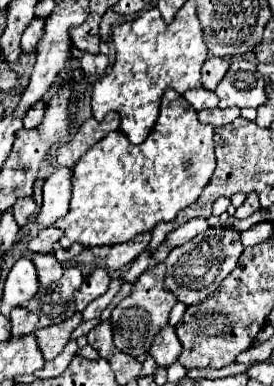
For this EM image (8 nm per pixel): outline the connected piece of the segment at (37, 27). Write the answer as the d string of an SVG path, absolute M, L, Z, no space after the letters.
M35 17L33 21L31 21L31 25L27 27L27 31L23 31L23 37L21 37L21 49L23 51L35 51L37 49L37 43L39 43L39 39L43 37L43 21L45 19L39 19L39 17Z

